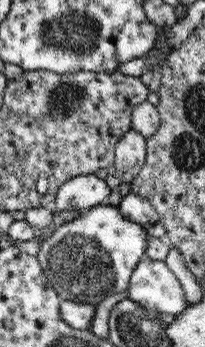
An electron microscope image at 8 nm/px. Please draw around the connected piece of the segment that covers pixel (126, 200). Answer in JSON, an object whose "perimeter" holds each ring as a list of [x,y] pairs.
{"perimeter":[[[130,193],[122,198],[117,207],[123,212],[124,218],[140,224],[150,238],[166,239],[168,231],[147,199]]]}

